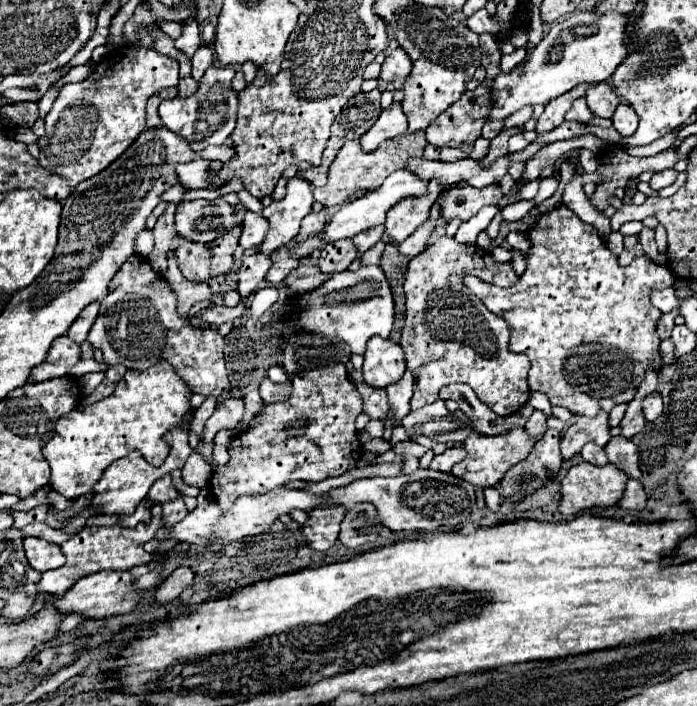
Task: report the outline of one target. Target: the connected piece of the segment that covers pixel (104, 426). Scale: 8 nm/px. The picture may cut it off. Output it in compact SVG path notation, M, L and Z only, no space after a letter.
M167 360L145 372L125 372L111 396L59 418L55 436L43 448L43 456L51 466L53 490L67 500L77 500L93 490L107 466L133 450L141 452L149 464L161 466L171 450L163 436L189 422L191 394L191 386L175 374L175 368L171 368Z

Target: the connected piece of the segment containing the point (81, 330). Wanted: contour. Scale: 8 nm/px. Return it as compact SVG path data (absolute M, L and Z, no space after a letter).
M93 302L91 306L87 306L87 310L83 310L83 314L79 314L79 318L73 322L67 336L75 342L85 342L87 332L89 332L89 328L93 326L93 322L97 318L97 312L99 312L99 302Z

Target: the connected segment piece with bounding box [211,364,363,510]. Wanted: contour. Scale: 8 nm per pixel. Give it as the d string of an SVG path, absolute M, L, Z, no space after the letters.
M345 364L297 374L291 398L279 404L265 404L257 424L231 440L231 460L219 466L211 478L211 490L219 506L227 510L227 506L243 496L245 486L283 486L295 470L302 472L302 480L306 482L341 476L363 454L355 428L355 418L361 412L363 400L347 376Z

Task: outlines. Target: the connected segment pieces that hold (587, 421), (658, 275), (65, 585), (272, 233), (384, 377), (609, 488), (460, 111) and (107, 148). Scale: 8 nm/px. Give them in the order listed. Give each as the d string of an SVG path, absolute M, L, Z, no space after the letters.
M599 412L595 418L579 416L567 428L561 438L561 456L563 460L571 460L587 442L595 442L597 446L605 446L611 440L607 412Z
M567 206L541 214L529 232L529 240L529 264L517 284L499 288L479 278L465 278L469 290L509 324L511 350L531 360L529 390L547 394L551 404L563 406L569 412L579 410L583 414L587 406L599 410L599 402L583 398L571 386L571 378L567 378L567 362L575 358L579 346L615 346L619 354L627 354L631 358L631 390L637 390L651 366L661 368L661 340L657 334L661 312L651 304L649 294L655 288L673 286L675 278L669 266L659 266L643 256L635 258L631 266L621 268L617 256L609 252L597 230L575 218Z
M159 512L151 516L151 522L139 522L135 528L125 528L125 526L111 526L111 528L83 528L81 532L73 534L65 544L61 544L61 550L67 558L65 566L57 570L43 572L41 582L37 584L37 590L41 594L51 594L51 596L63 596L79 578L101 572L101 570L131 570L133 566L149 564L153 560L153 554L143 550L143 544L153 540L155 532L159 530Z
M291 178L287 184L287 194L279 202L271 202L263 210L263 218L271 224L263 244L261 252L271 254L279 246L291 242L301 228L301 220L311 212L313 206L313 194L311 194L311 184L303 182L301 178Z
M373 336L367 342L365 362L363 362L363 378L365 384L373 388L387 388L391 382L397 382L405 372L405 352L401 344Z
M581 462L581 464L569 468L567 476L561 482L563 498L561 498L561 504L559 504L559 512L563 516L573 516L573 514L579 514L579 512L583 512L587 508L609 508L609 506L615 506L621 500L621 496L623 496L627 480L629 480L627 474L623 474L613 464L607 464L607 466L599 468L599 466L591 466L587 462Z
M463 98L435 118L425 130L427 142L435 146L459 148L461 144L473 144L481 136L481 128L489 116L491 102L469 102Z
M121 46L121 48L111 50L99 64L95 64L91 78L77 82L77 84L67 84L61 88L57 100L53 102L53 108L45 116L47 134L39 138L37 142L39 148L43 150L37 158L39 166L43 166L45 170L57 176L65 176L71 190L79 182L97 176L113 160L117 160L135 142L135 138L145 130L147 100L165 88L177 86L177 82L179 82L179 62L171 56L159 54L151 48L133 48L133 46Z

